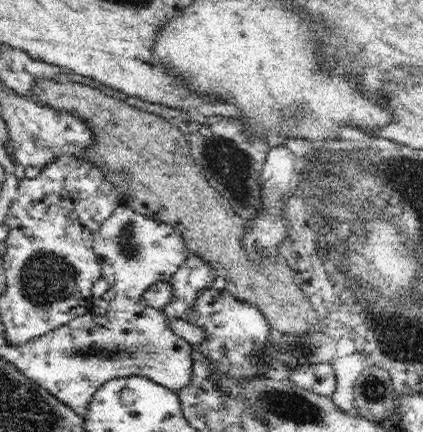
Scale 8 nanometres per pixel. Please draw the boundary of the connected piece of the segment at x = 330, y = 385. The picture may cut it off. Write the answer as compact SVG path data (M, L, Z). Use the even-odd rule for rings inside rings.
M328 363L289 369L288 380L314 394L332 397L336 392L336 374Z

